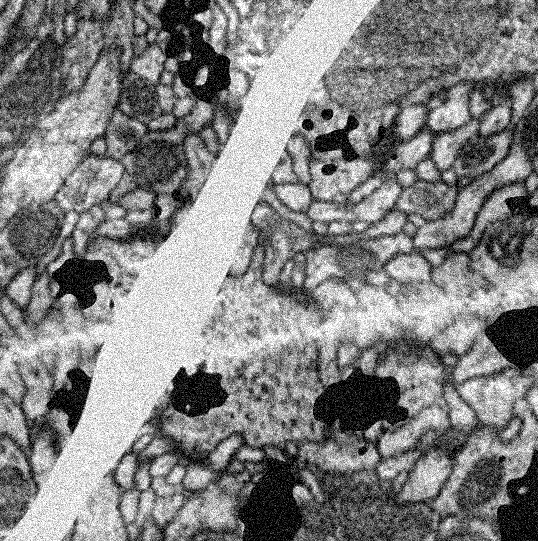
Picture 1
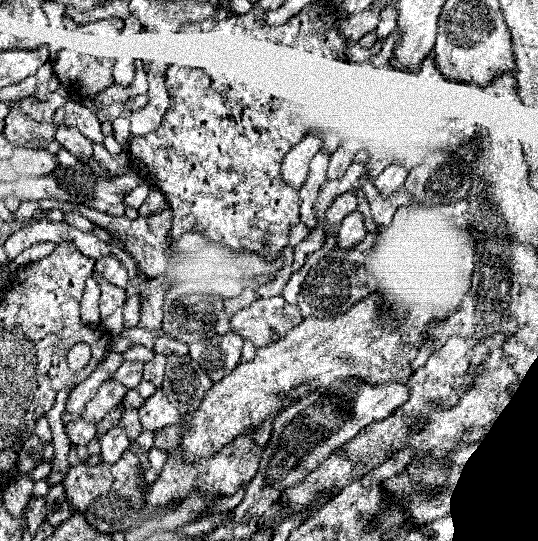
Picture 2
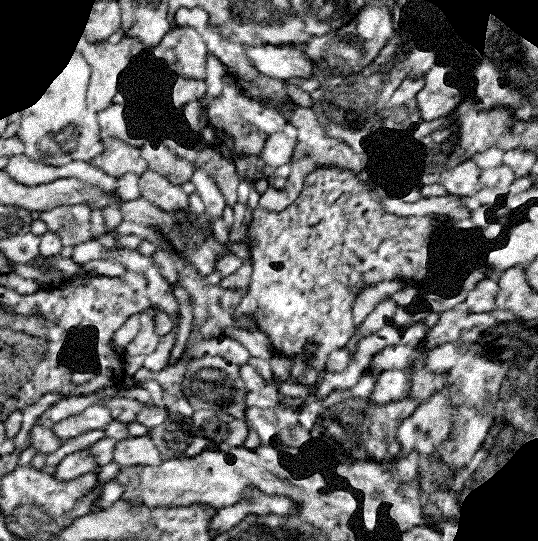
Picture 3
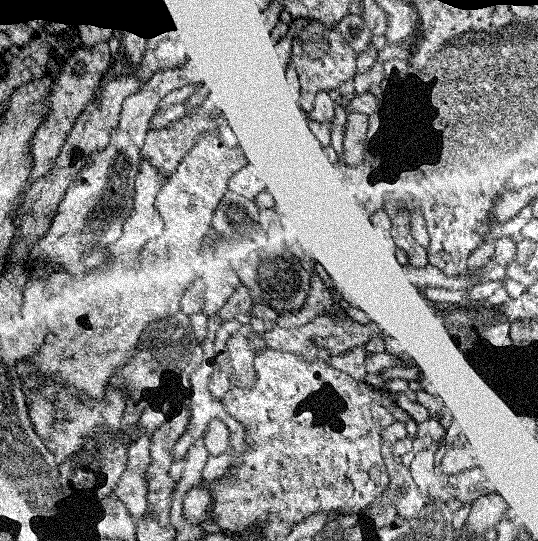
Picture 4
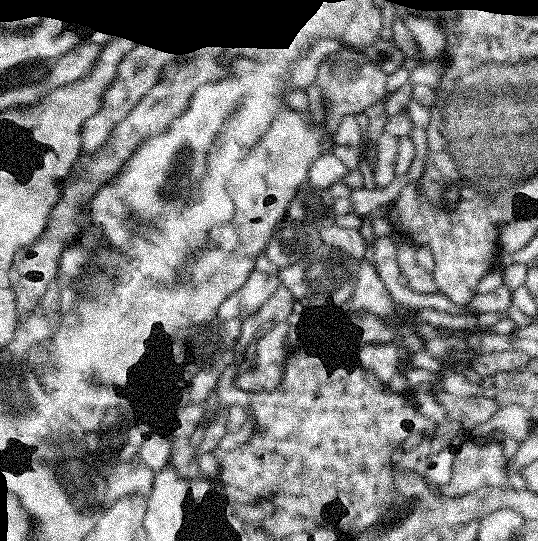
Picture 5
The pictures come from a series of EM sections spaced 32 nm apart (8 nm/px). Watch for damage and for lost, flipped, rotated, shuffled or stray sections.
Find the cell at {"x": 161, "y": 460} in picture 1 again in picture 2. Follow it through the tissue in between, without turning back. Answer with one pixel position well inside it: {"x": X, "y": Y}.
{"x": 355, "y": 3}

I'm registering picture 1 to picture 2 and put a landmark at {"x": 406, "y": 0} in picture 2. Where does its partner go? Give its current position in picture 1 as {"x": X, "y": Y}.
{"x": 112, "y": 496}

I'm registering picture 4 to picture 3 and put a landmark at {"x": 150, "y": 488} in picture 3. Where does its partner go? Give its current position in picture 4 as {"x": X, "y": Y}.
{"x": 210, "y": 162}

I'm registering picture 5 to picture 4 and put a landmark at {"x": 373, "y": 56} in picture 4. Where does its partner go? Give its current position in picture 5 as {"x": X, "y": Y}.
{"x": 401, "y": 81}

